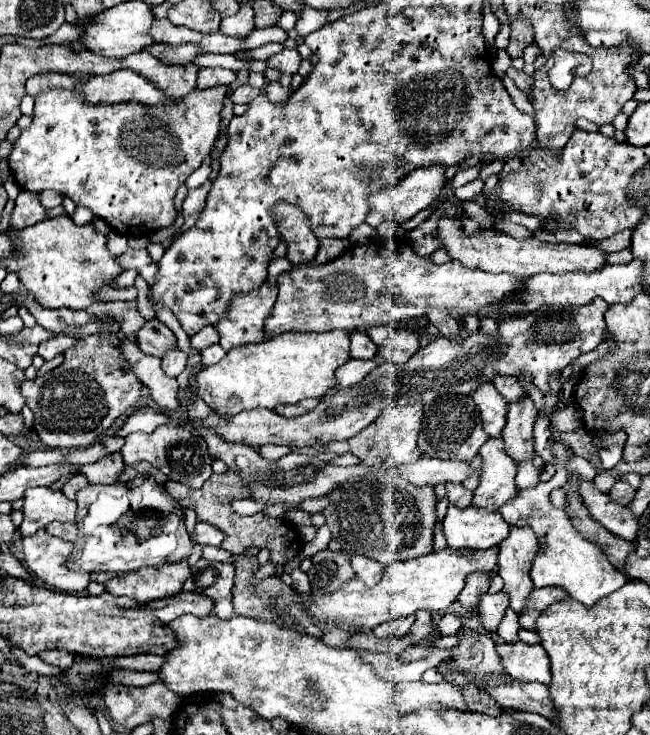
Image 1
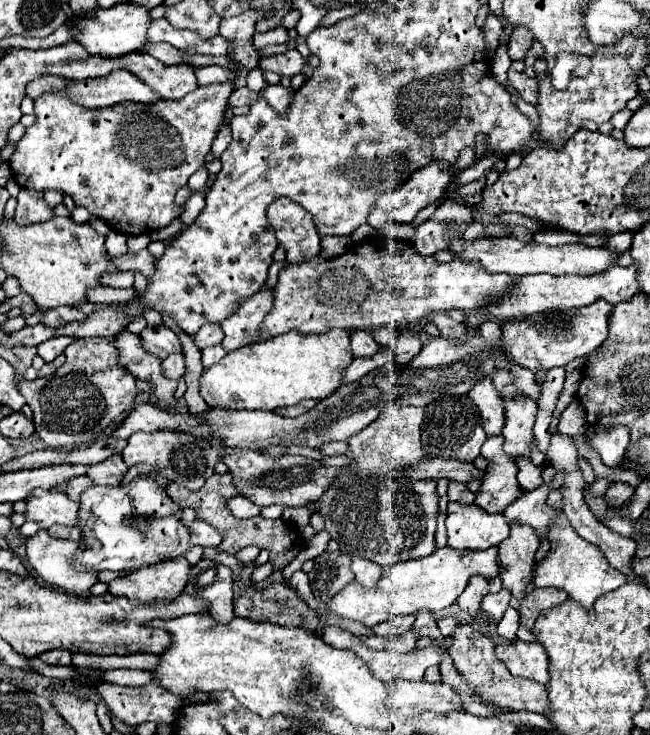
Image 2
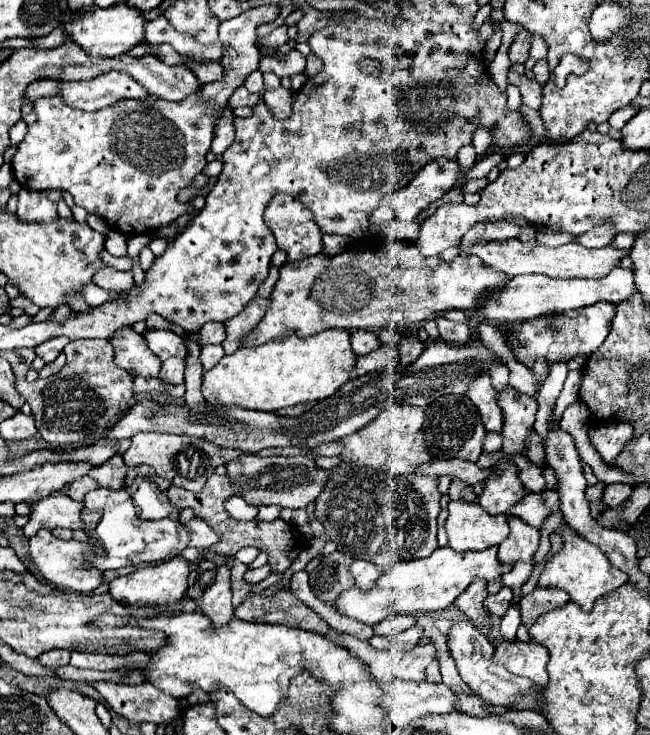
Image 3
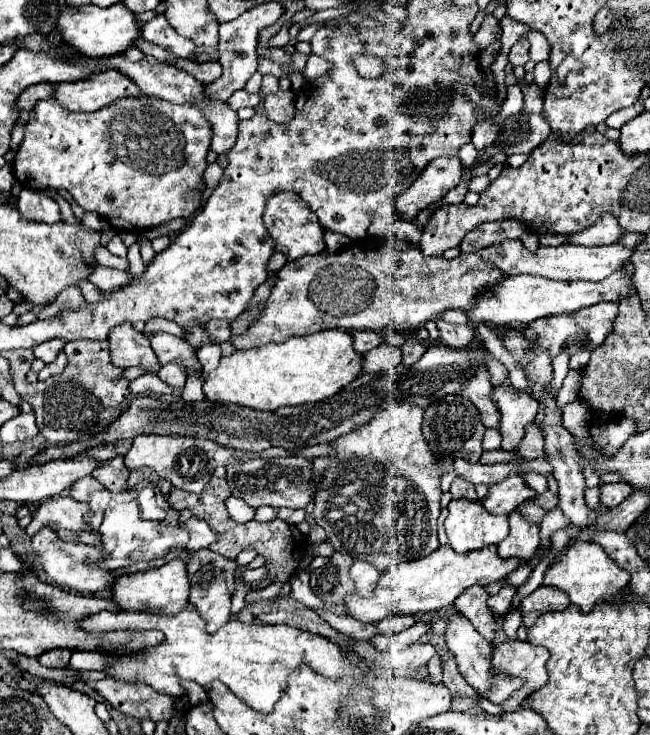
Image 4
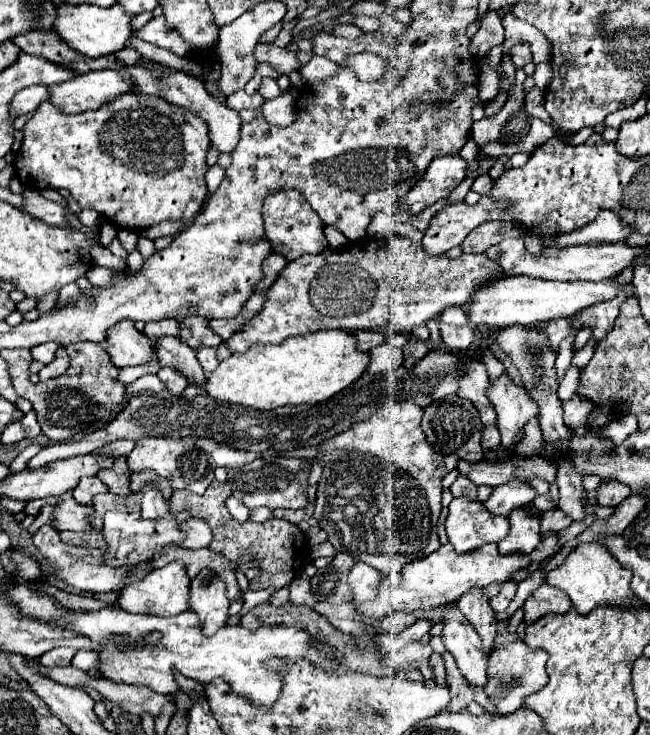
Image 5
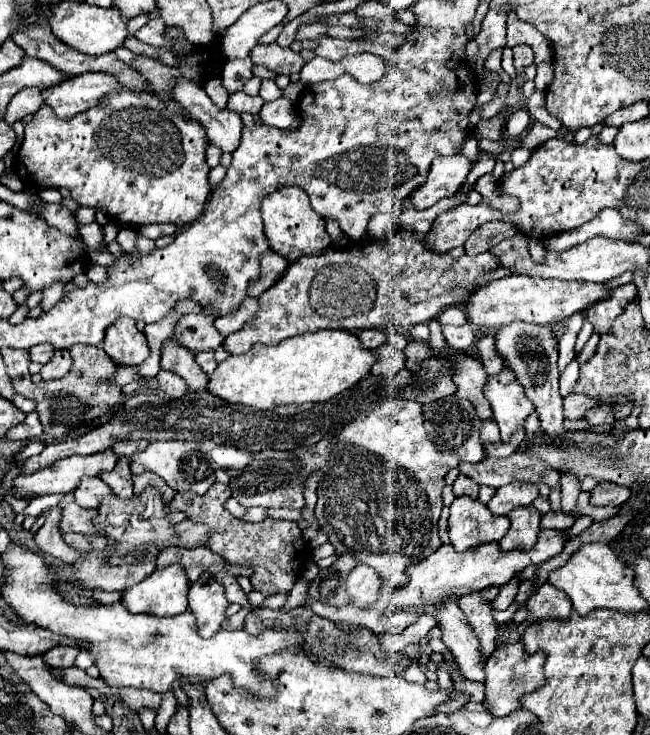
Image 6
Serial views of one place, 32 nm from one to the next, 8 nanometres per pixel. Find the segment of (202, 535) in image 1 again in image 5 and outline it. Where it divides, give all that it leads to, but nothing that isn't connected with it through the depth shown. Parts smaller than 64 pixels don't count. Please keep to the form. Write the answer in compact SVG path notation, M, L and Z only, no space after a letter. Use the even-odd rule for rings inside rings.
M188 518L178 528L182 532L186 532L186 542L184 542L186 548L204 548L204 546L208 546L212 542L210 528L204 522L196 520L196 518Z

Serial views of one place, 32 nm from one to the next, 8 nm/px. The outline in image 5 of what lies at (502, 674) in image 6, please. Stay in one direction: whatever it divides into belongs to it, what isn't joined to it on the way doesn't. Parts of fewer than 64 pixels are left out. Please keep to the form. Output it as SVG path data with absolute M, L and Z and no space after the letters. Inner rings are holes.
M514 640L514 642L494 648L494 652L490 654L490 660L488 660L486 694L488 694L490 702L496 706L496 714L504 716L504 714L516 712L516 708L522 706L522 702L528 694L540 690L546 684L546 680L548 680L546 672L544 672L546 658L548 658L548 654L544 650L532 650L522 640ZM514 680L518 680L518 684L514 684ZM504 686L512 686L512 690L508 690L504 696L500 696L502 694L500 688L504 688Z

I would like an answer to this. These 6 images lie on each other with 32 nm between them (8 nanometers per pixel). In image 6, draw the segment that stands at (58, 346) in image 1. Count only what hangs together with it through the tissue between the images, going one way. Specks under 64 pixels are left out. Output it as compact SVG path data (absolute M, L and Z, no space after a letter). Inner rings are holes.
M36 344L32 348L28 348L28 354L30 354L30 360L32 362L38 362L38 364L46 364L52 354L54 354L54 348L50 344Z

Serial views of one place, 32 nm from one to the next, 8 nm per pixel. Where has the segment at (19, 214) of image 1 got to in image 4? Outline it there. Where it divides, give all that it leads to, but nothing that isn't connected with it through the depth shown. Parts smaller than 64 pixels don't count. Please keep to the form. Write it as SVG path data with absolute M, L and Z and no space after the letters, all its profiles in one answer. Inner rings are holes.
M24 188L18 196L18 210L28 220L46 222L46 224L62 222L60 206L40 190Z

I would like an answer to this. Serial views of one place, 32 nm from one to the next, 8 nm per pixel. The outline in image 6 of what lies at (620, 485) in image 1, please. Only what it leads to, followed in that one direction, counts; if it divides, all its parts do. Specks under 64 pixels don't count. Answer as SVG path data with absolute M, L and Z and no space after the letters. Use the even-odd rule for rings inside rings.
M600 482L590 492L592 506L622 506L626 500L630 500L630 490L612 482Z

